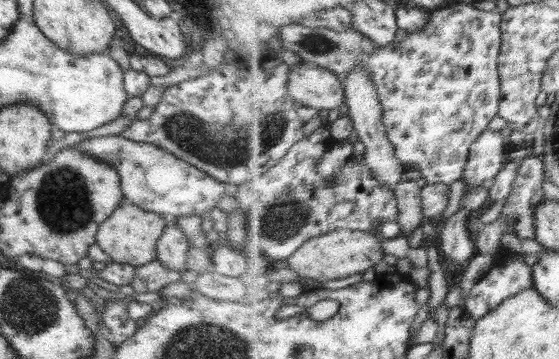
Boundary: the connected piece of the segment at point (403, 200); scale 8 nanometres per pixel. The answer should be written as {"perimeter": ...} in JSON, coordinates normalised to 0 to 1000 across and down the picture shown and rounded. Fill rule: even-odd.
{"perimeter":[[[723,499],[716,521],[707,529],[717,593],[712,618],[719,627],[721,643],[728,649],[737,649],[760,616],[757,529],[744,515],[742,504]]]}

